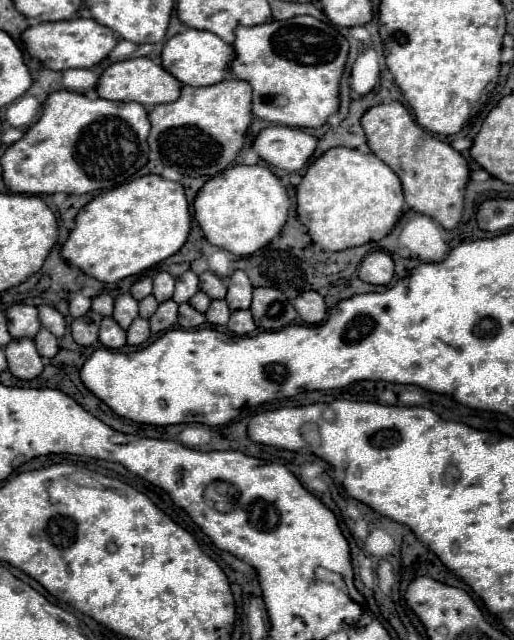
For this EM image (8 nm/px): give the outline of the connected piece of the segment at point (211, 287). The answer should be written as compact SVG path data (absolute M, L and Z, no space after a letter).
M214 272L200 274L200 290L206 292L210 298L224 298L226 296L226 284L220 276Z

